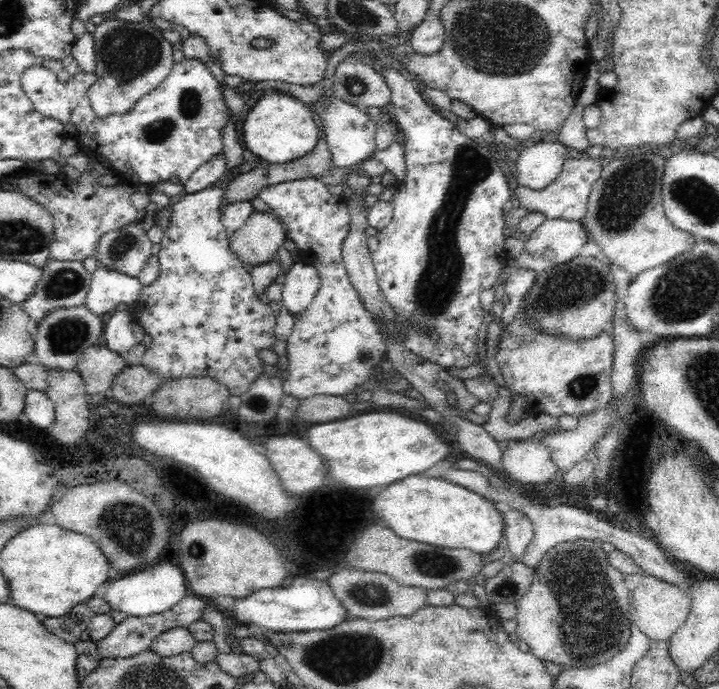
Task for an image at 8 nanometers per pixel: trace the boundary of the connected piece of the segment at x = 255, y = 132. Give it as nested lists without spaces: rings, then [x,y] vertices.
[[[277,91],[259,98],[242,124],[242,138],[248,153],[256,154],[270,164],[293,161],[312,150],[318,142],[318,131],[308,104],[292,94]]]

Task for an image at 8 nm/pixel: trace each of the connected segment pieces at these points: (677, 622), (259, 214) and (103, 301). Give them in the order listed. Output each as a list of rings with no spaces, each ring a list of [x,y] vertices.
[[[644,576],[640,584],[631,591],[630,605],[632,611],[630,612],[633,630],[640,634],[646,635],[651,641],[659,641],[668,643],[672,635],[686,622],[691,609],[692,599],[690,595],[683,591],[681,588],[662,582],[653,576]]]
[[[252,211],[246,222],[232,233],[230,247],[250,266],[259,265],[274,258],[287,238],[285,224],[274,211]]]
[[[102,268],[91,274],[90,286],[83,305],[94,316],[119,307],[132,305],[142,288],[139,278],[130,278],[119,272]]]

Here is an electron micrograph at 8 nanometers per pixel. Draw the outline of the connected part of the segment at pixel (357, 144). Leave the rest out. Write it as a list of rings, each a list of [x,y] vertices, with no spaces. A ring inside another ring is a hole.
[[[330,94],[323,97],[321,102],[317,102],[315,107],[328,136],[327,142],[334,167],[344,170],[344,168],[356,166],[356,164],[360,164],[373,156],[376,151],[374,137],[376,119],[366,115],[364,108],[352,106]]]

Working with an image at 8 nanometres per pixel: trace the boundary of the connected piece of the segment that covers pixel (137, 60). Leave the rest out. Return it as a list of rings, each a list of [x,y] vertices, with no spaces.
[[[114,15],[96,25],[93,37],[95,52],[95,79],[87,88],[92,110],[98,118],[106,118],[112,114],[126,114],[134,108],[138,100],[150,94],[158,84],[162,84],[174,66],[172,60],[172,44],[160,36],[160,30],[152,26],[152,21],[143,17],[138,22],[128,22]]]

